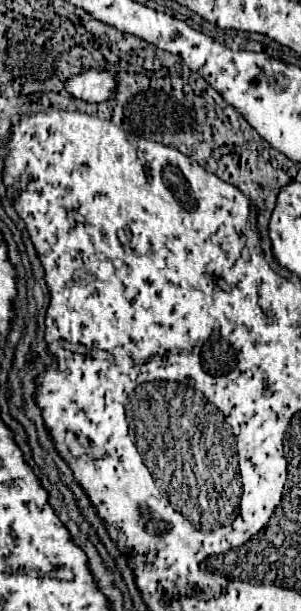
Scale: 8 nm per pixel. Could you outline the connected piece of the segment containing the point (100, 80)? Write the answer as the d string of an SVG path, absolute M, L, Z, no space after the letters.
M87 68L65 82L65 88L71 96L91 104L113 100L117 94L117 86L119 80L115 78L113 72L97 68Z

